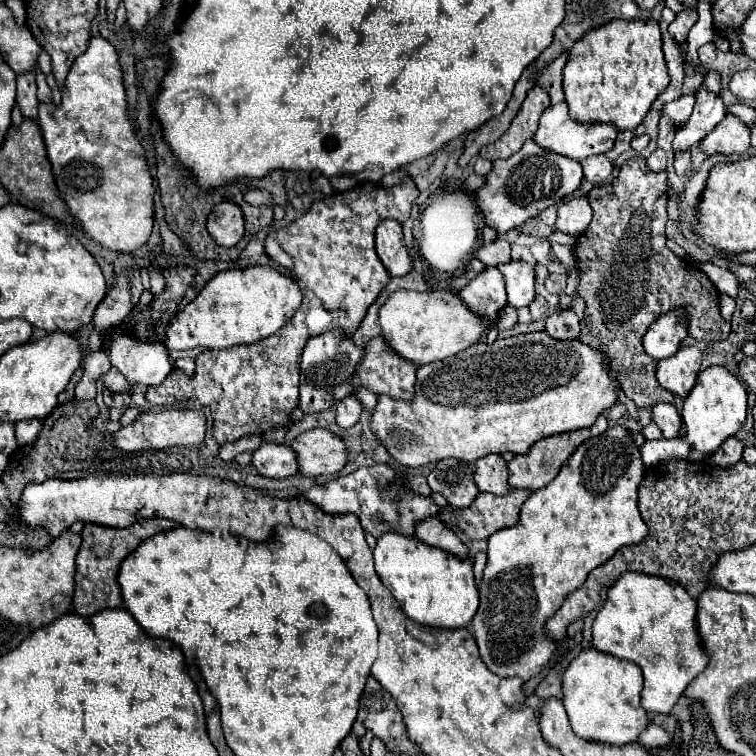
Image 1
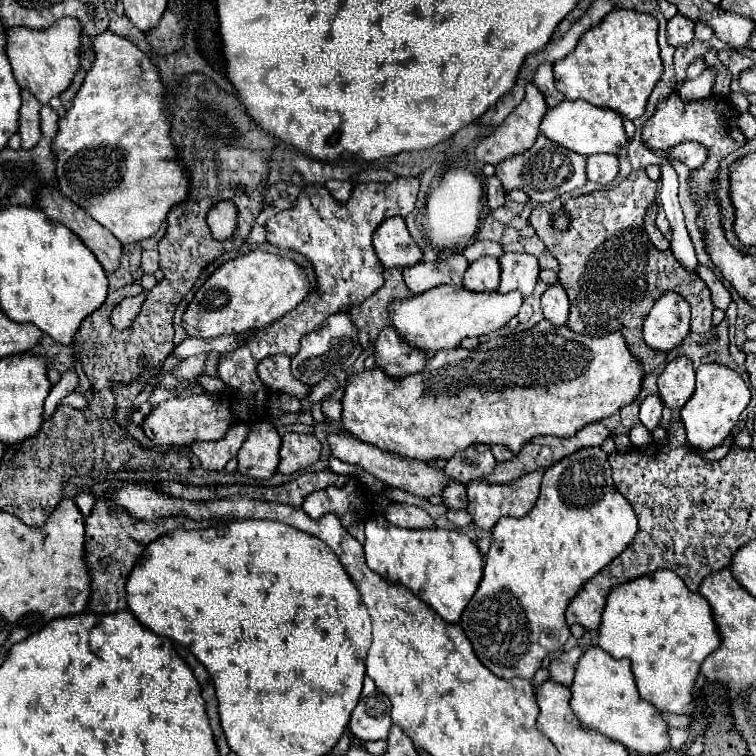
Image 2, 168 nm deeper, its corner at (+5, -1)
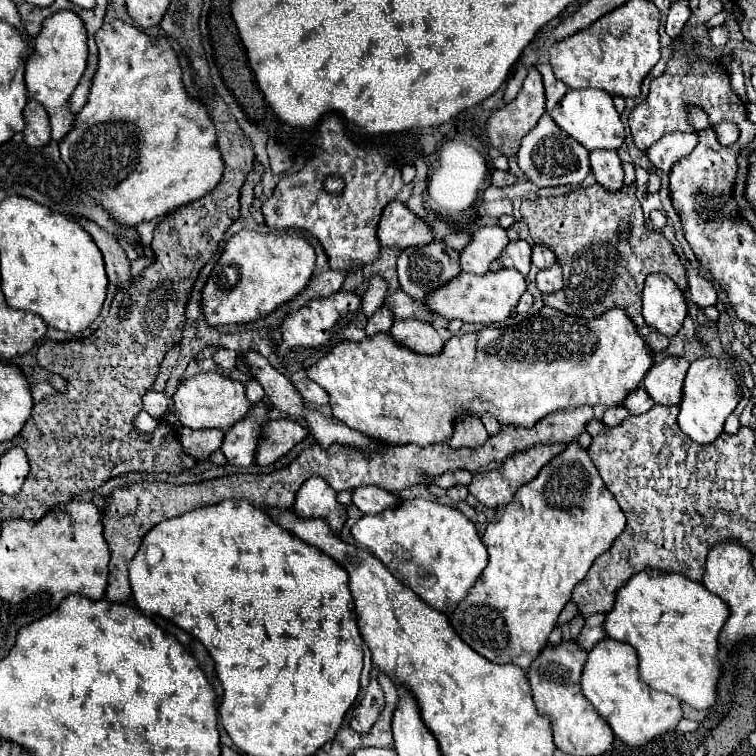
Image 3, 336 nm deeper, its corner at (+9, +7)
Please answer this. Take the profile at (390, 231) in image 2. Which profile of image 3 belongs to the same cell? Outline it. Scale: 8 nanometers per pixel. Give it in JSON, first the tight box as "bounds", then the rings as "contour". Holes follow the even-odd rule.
{"bounds":[377,202,433,250],"contour":[[[391,202],[385,206],[379,220],[377,238],[381,246],[393,250],[405,250],[411,246],[425,246],[433,240],[429,226],[417,218],[403,202]]]}

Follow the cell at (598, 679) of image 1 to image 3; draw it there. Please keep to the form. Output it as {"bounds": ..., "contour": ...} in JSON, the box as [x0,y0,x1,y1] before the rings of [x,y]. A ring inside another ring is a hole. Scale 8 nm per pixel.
{"bounds":[581,638,683,746],"contour":[[[605,638],[587,652],[581,690],[597,714],[607,720],[615,736],[629,746],[645,746],[655,736],[673,730],[683,718],[681,702],[675,696],[667,696],[665,692],[651,692],[649,686],[639,680],[635,648],[625,642]]]}

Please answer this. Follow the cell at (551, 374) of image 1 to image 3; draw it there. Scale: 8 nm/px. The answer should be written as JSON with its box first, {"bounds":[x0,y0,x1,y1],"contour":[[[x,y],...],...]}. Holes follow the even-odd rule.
{"bounds":[307,306,653,446],"contour":[[[543,306],[537,314],[525,318],[523,322],[519,322],[517,326],[505,326],[505,328],[483,328],[475,334],[465,334],[465,336],[453,336],[451,340],[445,342],[443,350],[439,354],[433,356],[425,356],[425,354],[417,354],[405,346],[399,346],[393,342],[393,338],[389,334],[377,334],[373,338],[365,338],[361,342],[341,342],[337,344],[337,348],[333,348],[333,352],[329,352],[325,358],[319,360],[319,364],[311,366],[307,370],[309,378],[313,382],[317,382],[319,386],[323,386],[329,396],[331,396],[331,410],[333,416],[337,420],[341,420],[343,424],[347,424],[353,430],[363,432],[369,438],[381,440],[385,444],[393,444],[393,446],[401,446],[401,444],[417,444],[417,446],[429,446],[435,442],[449,442],[449,438],[453,436],[453,428],[457,424],[457,420],[463,414],[471,414],[471,416],[483,416],[485,412],[493,414],[501,426],[521,426],[521,428],[533,428],[533,424],[537,424],[539,420],[543,420],[549,414],[555,414],[559,410],[569,410],[569,408],[579,408],[579,406],[597,406],[603,404],[607,408],[611,406],[619,406],[629,392],[633,392],[643,376],[649,372],[649,368],[653,366],[653,354],[649,352],[649,346],[645,344],[645,340],[641,340],[641,336],[637,336],[637,328],[633,328],[633,322],[629,320],[629,316],[625,314],[625,310],[621,308],[613,308],[609,312],[605,312],[599,318],[593,320],[583,320],[583,318],[575,318],[575,316],[567,316],[563,312],[557,312],[549,306]]]}

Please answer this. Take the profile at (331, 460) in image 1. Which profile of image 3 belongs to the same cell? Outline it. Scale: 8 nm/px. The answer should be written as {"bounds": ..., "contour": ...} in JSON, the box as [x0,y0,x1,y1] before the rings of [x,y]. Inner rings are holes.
{"bounds":[257,418,309,466],"contour":[[[289,418],[271,420],[263,428],[263,436],[257,448],[257,464],[261,466],[275,464],[279,458],[289,454],[307,436],[309,436],[309,430],[295,420],[289,420]]]}

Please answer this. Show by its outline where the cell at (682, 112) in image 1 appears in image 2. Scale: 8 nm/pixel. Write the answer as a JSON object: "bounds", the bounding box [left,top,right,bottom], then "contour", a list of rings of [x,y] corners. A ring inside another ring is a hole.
{"bounds":[677,68,717,102],"contour":[[[707,68],[707,70],[705,70],[703,74],[699,74],[697,78],[687,80],[677,92],[679,92],[681,100],[685,100],[685,102],[709,98],[709,96],[711,96],[711,90],[713,90],[713,84],[715,84],[715,78],[717,78],[717,74],[715,74],[711,68]]]}

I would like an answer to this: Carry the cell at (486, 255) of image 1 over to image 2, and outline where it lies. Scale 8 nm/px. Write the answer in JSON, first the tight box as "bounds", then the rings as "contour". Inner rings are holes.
{"bounds":[463,240,503,262],"contour":[[[475,240],[473,244],[465,246],[463,248],[463,256],[469,260],[469,262],[475,262],[477,258],[481,256],[493,256],[493,258],[499,258],[503,254],[503,248],[499,242],[491,242],[491,240]]]}

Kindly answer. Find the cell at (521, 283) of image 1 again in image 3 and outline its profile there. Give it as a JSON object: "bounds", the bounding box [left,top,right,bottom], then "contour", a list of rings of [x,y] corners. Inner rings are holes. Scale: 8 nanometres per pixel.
{"bounds":[491,240,531,276],"contour":[[[515,240],[515,242],[509,242],[505,246],[503,254],[497,260],[493,260],[491,272],[499,272],[499,270],[505,270],[505,268],[515,268],[523,276],[527,276],[529,266],[531,266],[531,244],[527,240]]]}

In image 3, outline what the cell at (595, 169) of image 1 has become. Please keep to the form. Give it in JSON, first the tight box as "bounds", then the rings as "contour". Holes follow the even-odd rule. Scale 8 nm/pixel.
{"bounds":[591,150,623,190],"contour":[[[593,150],[591,172],[607,190],[617,190],[623,186],[623,168],[615,150]]]}

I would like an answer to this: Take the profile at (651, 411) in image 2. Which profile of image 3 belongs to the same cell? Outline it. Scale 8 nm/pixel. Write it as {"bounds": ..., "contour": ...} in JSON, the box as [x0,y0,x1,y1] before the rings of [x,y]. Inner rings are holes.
{"bounds":[623,388,653,414],"contour":[[[637,388],[637,390],[633,390],[627,398],[625,398],[625,402],[623,402],[623,406],[631,412],[631,414],[645,414],[645,412],[649,412],[651,408],[653,408],[653,398],[649,398],[649,394],[647,394],[647,390],[645,388]]]}

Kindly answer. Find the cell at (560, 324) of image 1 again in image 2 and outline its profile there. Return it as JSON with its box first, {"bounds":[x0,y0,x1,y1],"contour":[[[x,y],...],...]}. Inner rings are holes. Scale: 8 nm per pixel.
{"bounds":[541,282,569,326],"contour":[[[559,282],[551,284],[545,294],[541,296],[541,310],[543,316],[553,322],[555,326],[563,326],[567,324],[567,316],[569,316],[569,300],[567,294],[563,290],[563,286]]]}

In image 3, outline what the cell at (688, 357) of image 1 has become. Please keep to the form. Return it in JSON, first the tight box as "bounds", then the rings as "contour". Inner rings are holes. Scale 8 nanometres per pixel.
{"bounds":[643,356,689,406],"contour":[[[667,356],[663,362],[655,364],[645,380],[643,386],[655,404],[671,404],[677,406],[683,396],[683,380],[689,370],[689,362],[679,356]]]}

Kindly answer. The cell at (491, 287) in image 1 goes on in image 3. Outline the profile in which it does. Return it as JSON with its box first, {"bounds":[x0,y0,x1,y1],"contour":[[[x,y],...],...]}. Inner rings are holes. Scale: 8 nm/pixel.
{"bounds":[461,224,507,274],"contour":[[[499,224],[483,226],[473,232],[473,240],[461,252],[461,268],[463,272],[487,274],[491,262],[503,252],[507,244],[507,232]]]}

